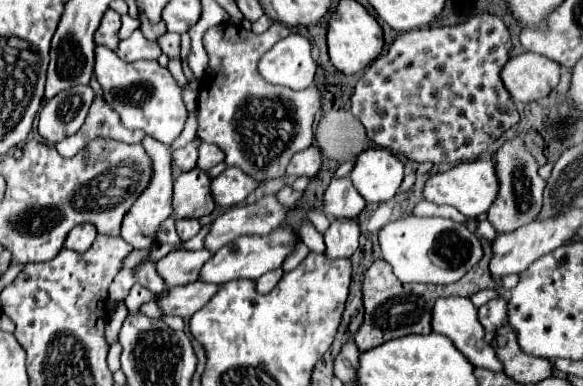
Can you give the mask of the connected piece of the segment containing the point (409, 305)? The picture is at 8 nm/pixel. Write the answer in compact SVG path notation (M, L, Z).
M481 239L483 245L483 259L473 267L463 279L451 283L451 285L429 285L429 283L401 283L389 263L383 259L375 259L373 265L367 269L363 279L363 307L365 307L365 319L361 327L357 329L357 335L353 337L359 351L373 349L389 339L421 333L431 333L431 311L439 297L471 297L473 293L481 289L493 289L493 281L489 279L489 259L491 259L491 243L487 239Z

